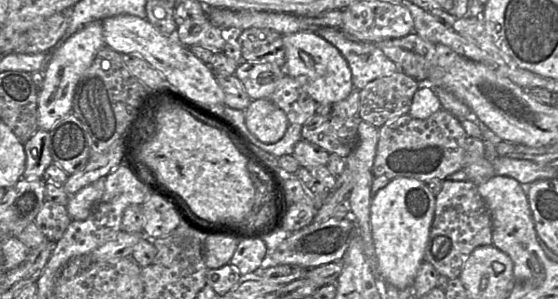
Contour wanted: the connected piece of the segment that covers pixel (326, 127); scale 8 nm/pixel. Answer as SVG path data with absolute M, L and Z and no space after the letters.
M331 113L313 115L302 126L302 139L318 145L329 154L346 158L358 143L358 125L363 121L357 116L342 119Z

